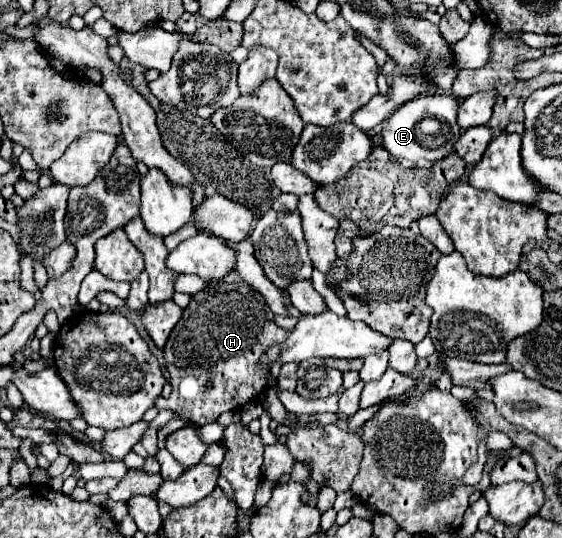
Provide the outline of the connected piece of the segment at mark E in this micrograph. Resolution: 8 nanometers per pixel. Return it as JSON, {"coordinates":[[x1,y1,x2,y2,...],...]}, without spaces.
{"coordinates":[[423,96,417,100,407,102,399,110,395,110,381,126,383,134,383,148,403,166,415,168,421,162,437,162,451,154,457,138,459,138,459,124,457,124,457,98,453,96]]}

